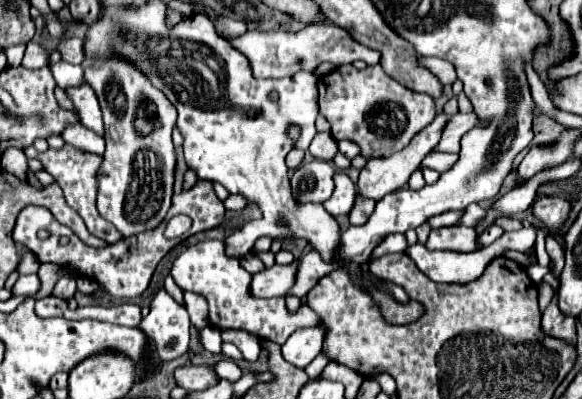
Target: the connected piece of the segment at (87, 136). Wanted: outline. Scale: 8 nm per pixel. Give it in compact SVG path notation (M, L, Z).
M80 123L67 126L61 136L67 144L71 144L83 152L91 152L91 154L99 154L99 156L105 152L105 140Z

